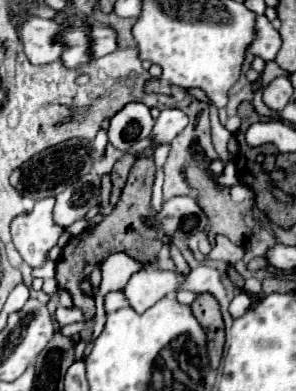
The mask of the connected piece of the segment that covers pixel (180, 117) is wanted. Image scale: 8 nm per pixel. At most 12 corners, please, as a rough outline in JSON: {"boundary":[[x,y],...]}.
{"boundary":[[179,108],[161,110],[153,138],[171,142],[189,118]]}

